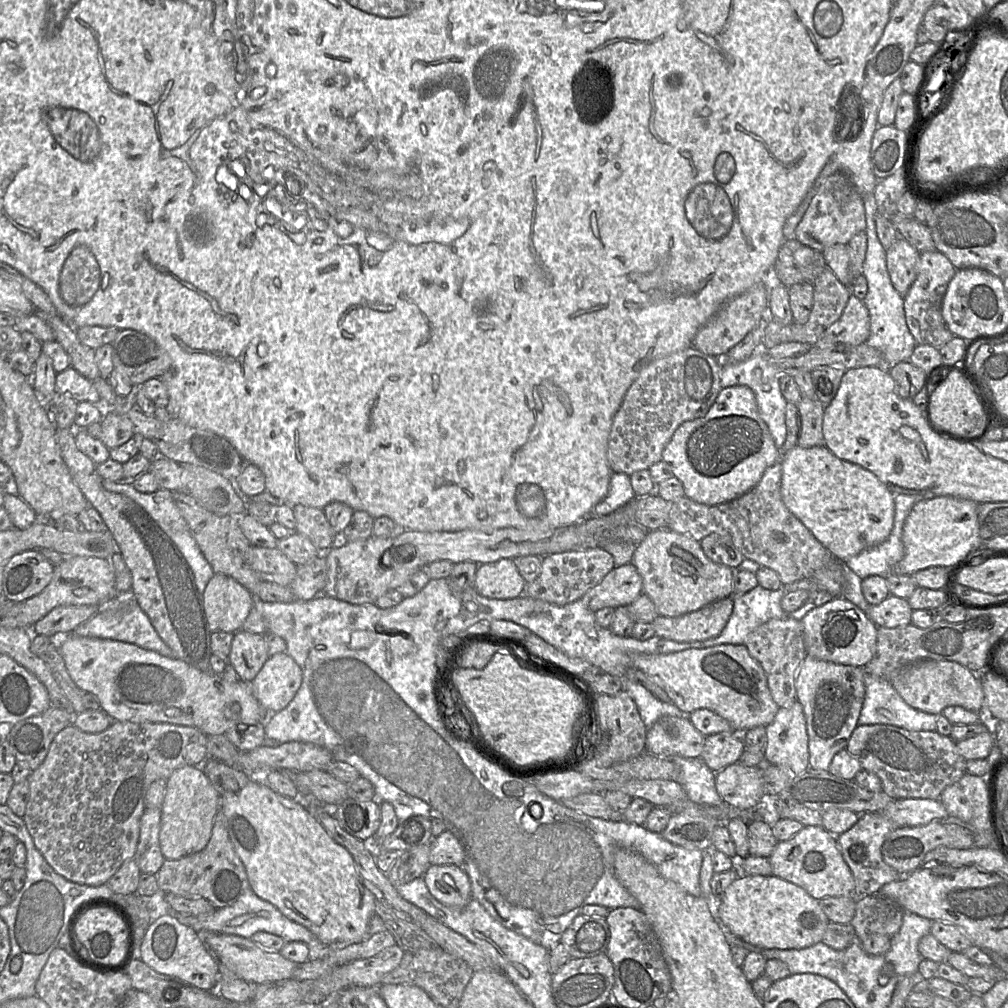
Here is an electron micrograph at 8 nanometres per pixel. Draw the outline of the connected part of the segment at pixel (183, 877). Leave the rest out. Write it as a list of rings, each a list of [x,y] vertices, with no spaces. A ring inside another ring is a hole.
[[[221,809],[214,818],[211,837],[206,847],[177,860],[165,859],[155,875],[160,891],[186,898],[204,898],[216,908],[232,905],[250,888],[245,867],[230,840]]]

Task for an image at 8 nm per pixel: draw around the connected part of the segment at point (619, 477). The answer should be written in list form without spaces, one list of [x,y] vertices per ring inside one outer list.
[[[614,472],[610,478],[606,497],[600,501],[589,516],[606,516],[621,509],[636,497],[631,485],[630,476]]]

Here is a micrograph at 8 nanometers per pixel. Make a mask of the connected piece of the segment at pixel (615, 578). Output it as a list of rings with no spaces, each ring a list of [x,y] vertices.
[[[632,563],[615,567],[581,598],[593,612],[605,607],[629,606],[643,594],[643,582]]]

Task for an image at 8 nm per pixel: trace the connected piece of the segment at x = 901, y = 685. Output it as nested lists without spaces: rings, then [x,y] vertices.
[[[923,660],[900,669],[891,684],[911,707],[933,715],[939,715],[946,707],[961,706],[985,716],[985,696],[979,676],[954,661]]]

